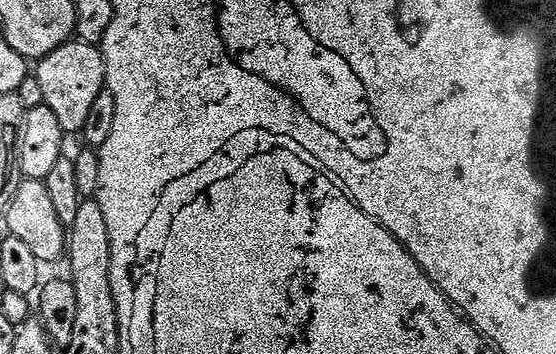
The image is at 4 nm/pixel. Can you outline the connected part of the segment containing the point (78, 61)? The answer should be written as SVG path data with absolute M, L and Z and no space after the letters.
M68 41L38 60L37 67L39 71L34 72L33 78L41 81L43 106L53 109L64 136L78 136L86 125L98 94L105 90L107 67L103 64L102 50L94 43Z

